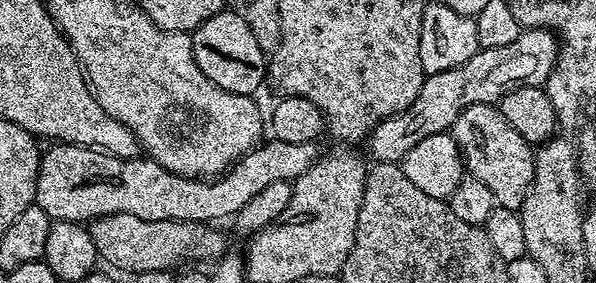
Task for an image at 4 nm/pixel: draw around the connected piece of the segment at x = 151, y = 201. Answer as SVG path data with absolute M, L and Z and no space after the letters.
M275 140L265 141L256 149L249 152L247 156L240 159L231 170L211 179L202 178L183 178L174 172L170 172L166 168L162 168L162 164L158 164L152 158L141 156L139 158L119 158L113 154L106 154L102 150L93 150L86 146L70 146L67 144L49 145L49 150L45 149L40 156L40 167L38 168L38 176L36 177L36 201L35 205L42 208L42 212L46 212L49 218L58 222L83 222L85 224L92 221L93 218L101 218L102 216L110 216L111 214L129 214L130 216L138 216L138 220L174 220L175 222L199 222L201 224L216 224L219 218L231 219L238 212L238 208L242 208L242 204L248 203L254 196L258 196L258 192L262 192L262 188L267 188L270 184L274 184L277 180L283 182L295 183L297 178L308 172L308 169L318 161L322 151L316 142L307 142L306 144L286 144Z

